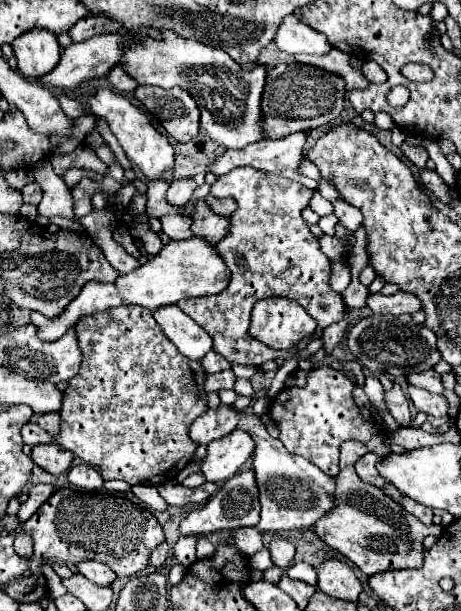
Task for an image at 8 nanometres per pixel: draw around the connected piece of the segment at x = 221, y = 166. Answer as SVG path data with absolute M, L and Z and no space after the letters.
M292 133L292 135L276 139L276 141L262 139L262 141L250 143L250 145L246 145L246 149L226 149L218 159L214 159L210 163L210 173L214 173L214 175L226 175L234 167L250 165L250 167L256 167L256 169L262 169L262 171L268 171L268 173L275 173L290 180L298 181L310 189L316 189L317 182L315 180L297 172L298 165L300 165L300 157L306 153L304 143L306 143L306 133Z

